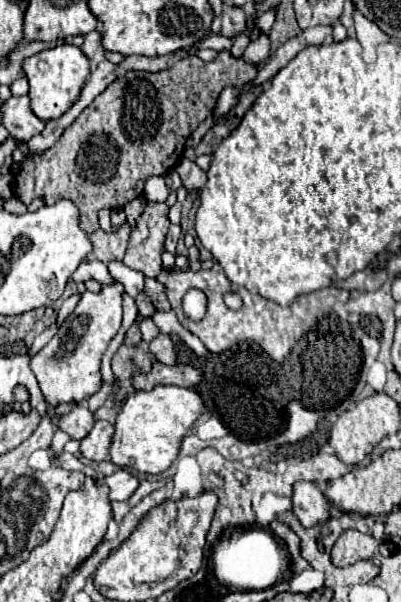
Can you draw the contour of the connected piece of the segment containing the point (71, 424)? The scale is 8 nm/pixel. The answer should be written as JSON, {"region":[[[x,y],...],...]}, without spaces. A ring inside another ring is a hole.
{"region":[[[86,403],[72,407],[72,411],[62,415],[60,423],[58,423],[58,427],[62,431],[66,431],[72,439],[86,437],[88,431],[92,429],[92,425],[94,425],[94,417],[92,417],[92,411],[86,407]]]}

